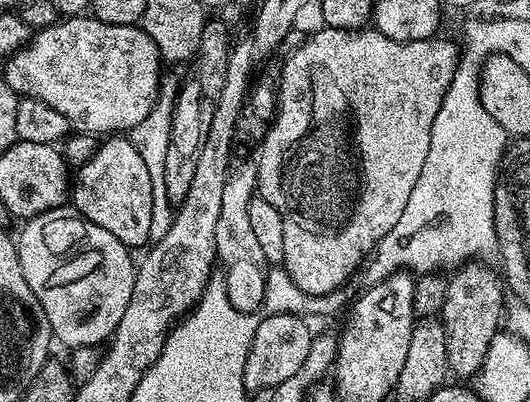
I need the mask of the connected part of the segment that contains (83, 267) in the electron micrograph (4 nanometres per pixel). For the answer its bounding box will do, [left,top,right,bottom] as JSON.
[17,205,136,349]

